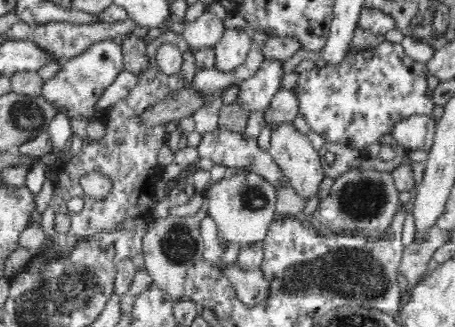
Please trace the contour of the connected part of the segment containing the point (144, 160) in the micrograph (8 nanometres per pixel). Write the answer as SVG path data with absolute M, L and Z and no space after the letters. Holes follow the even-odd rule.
M172 30L151 41L146 46L146 54L148 55L148 66L137 74L137 85L129 91L124 99L113 103L111 107L109 106L109 111L106 111L107 114L102 117L105 135L99 141L86 139L83 147L79 149L79 153L73 155L69 163L62 163L63 169L57 175L57 183L55 183L49 207L41 213L41 219L37 222L45 232L47 239L51 241L51 245L32 255L29 263L33 266L49 264L59 260L63 255L69 255L87 237L93 237L97 233L113 233L117 229L117 225L125 218L145 216L151 213L160 202L154 192L157 189L157 183L161 181L161 177L165 173L164 167L161 167L157 161L159 161L161 147L166 145L168 141L168 134L165 131L166 123L148 125L141 117L149 107L157 105L159 101L165 101L173 91L189 85L199 69L195 63L194 51L189 48L187 40L181 33L174 33ZM164 43L176 43L179 50L183 52L183 67L175 75L165 75L157 65L157 48ZM93 171L99 171L111 179L111 191L101 201L89 197L81 189L81 183L79 183L83 175L93 173ZM72 198L83 200L82 211L69 211L68 202ZM57 213L64 213L70 217L70 227L65 233L55 230L54 219Z

